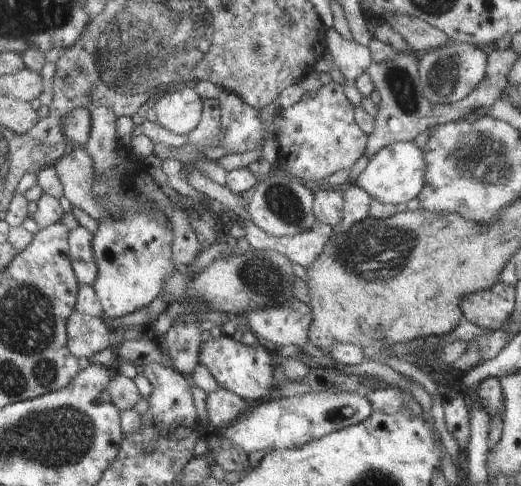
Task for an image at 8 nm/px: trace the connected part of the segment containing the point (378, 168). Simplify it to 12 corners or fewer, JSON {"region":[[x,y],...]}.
{"region":[[397,142],[370,158],[355,183],[403,206],[424,190],[424,148]]}

